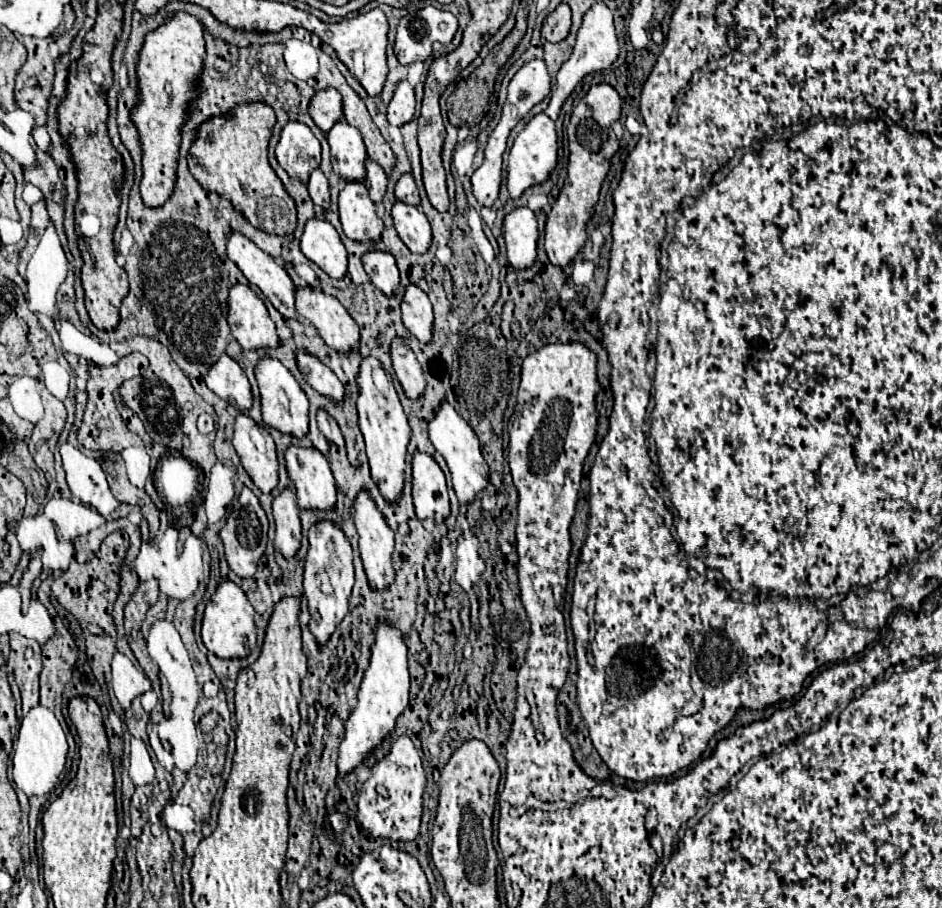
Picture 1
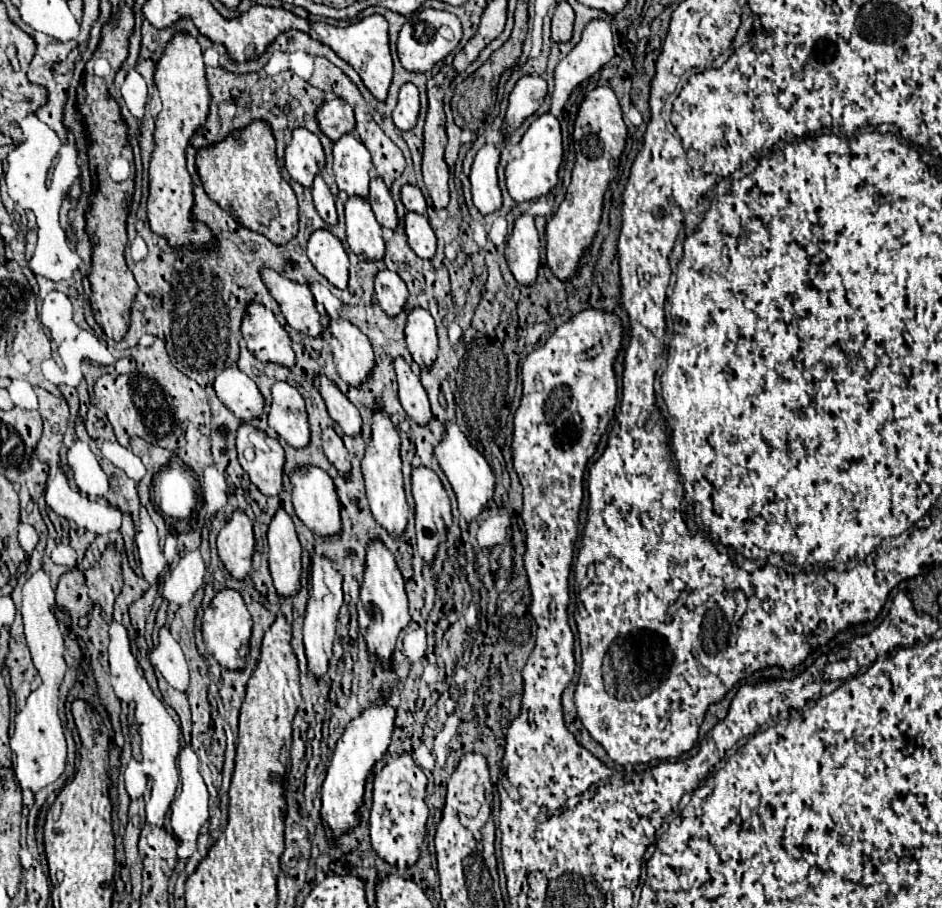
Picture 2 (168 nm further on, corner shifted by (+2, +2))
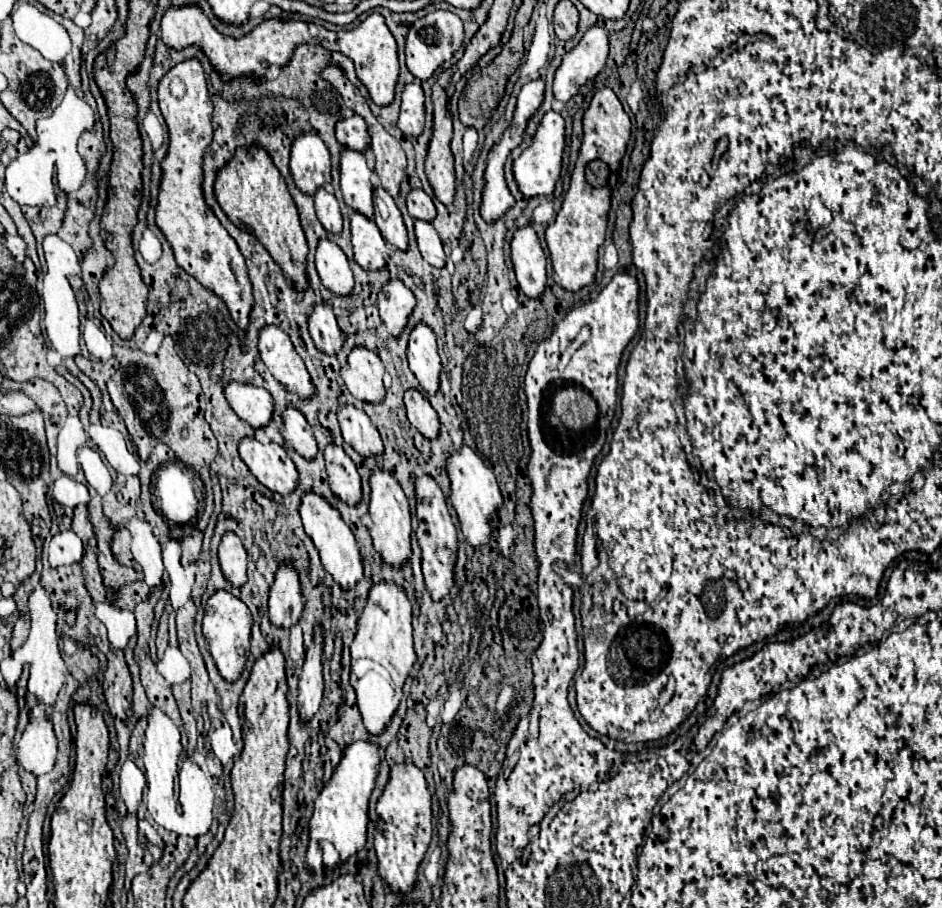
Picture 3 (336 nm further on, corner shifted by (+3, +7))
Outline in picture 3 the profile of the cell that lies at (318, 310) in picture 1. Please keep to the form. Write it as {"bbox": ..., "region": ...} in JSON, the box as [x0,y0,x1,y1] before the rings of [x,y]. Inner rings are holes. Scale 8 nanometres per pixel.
{"bbox":[342,348,386,404],"region":[[[354,348],[350,352],[348,362],[342,368],[342,380],[354,398],[372,404],[382,402],[386,396],[382,378],[384,366],[374,352],[366,348]]]}

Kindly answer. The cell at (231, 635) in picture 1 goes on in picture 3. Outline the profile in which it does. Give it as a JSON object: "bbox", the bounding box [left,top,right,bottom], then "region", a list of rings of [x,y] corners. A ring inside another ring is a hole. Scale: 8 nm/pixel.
{"bbox":[204,590,252,682],"region":[[[218,590],[204,608],[204,636],[208,642],[208,650],[216,662],[216,668],[220,676],[226,682],[236,682],[244,670],[246,658],[250,654],[250,626],[252,626],[252,614],[248,606],[232,596],[226,590]]]}

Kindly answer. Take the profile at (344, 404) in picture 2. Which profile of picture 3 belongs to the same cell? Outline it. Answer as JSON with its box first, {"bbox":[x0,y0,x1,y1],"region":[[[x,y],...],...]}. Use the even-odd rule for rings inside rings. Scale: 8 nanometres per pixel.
{"bbox":[338,404,384,458],"region":[[[348,404],[340,408],[338,418],[340,418],[340,428],[346,444],[350,444],[364,458],[382,456],[384,446],[378,428],[370,422],[370,418],[362,410]]]}

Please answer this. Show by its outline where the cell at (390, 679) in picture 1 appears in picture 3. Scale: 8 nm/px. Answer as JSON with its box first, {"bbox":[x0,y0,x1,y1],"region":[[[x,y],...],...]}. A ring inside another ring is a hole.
{"bbox":[306,742,380,870],"region":[[[354,742],[344,750],[340,766],[332,774],[332,782],[320,792],[310,818],[310,846],[306,854],[306,870],[322,870],[322,842],[328,840],[340,854],[340,864],[366,846],[366,824],[368,824],[368,800],[376,780],[376,766],[380,762],[378,746],[372,742]]]}

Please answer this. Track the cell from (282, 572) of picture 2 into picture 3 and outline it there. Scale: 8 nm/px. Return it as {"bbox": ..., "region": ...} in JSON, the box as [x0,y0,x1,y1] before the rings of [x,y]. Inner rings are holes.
{"bbox":[270,564,304,628],"region":[[[286,564],[278,568],[270,588],[270,624],[276,628],[292,628],[304,608],[302,590],[296,570]]]}

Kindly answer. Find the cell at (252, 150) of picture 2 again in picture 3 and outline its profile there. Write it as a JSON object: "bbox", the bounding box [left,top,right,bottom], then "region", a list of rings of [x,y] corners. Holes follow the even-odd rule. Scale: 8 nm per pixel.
{"bbox":[214,146,310,292],"region":[[[258,146],[236,150],[234,158],[218,172],[214,194],[230,222],[240,230],[252,234],[282,268],[286,280],[294,286],[294,290],[304,292],[310,286],[306,274],[308,242],[300,226],[296,204],[286,190],[284,178],[280,176],[276,166],[272,166],[268,152]]]}

